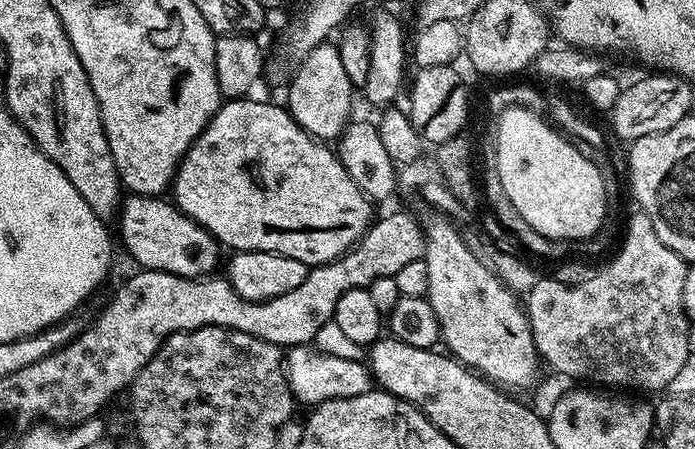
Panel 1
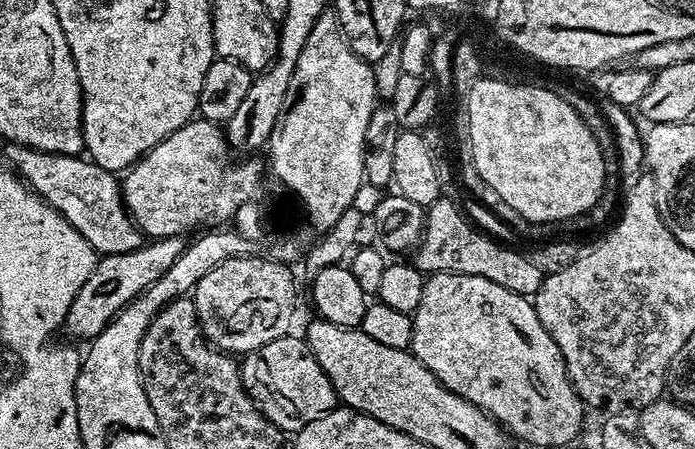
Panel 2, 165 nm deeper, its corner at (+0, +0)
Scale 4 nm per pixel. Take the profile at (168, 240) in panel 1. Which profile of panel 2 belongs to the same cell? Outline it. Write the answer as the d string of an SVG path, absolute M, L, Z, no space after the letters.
M9 143L7 163L21 180L66 218L90 244L97 255L129 253L144 243L144 236L132 221L122 199L122 184L113 173L102 170L83 155L57 156L55 152L39 152L23 144Z

